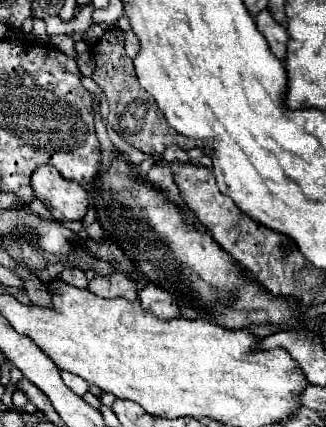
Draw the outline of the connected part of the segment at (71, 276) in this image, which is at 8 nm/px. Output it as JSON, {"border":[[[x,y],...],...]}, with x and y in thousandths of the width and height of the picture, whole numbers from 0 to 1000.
{"border":[[[199,632],[181,651],[187,651],[193,660],[206,660],[206,665],[218,665],[218,670],[267,674],[267,651],[261,651],[255,632]]]}

